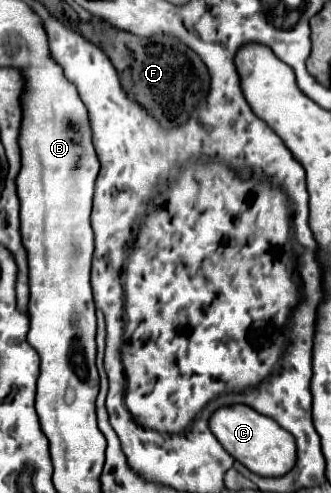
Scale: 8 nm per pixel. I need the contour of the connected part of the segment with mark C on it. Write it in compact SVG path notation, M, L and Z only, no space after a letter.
M236 403L236 405L226 405L214 411L210 419L210 431L216 435L220 445L242 465L246 465L252 473L264 475L264 477L278 477L284 475L292 469L296 461L296 443L294 437L284 431L280 425L274 423L274 419L268 419L252 407Z

